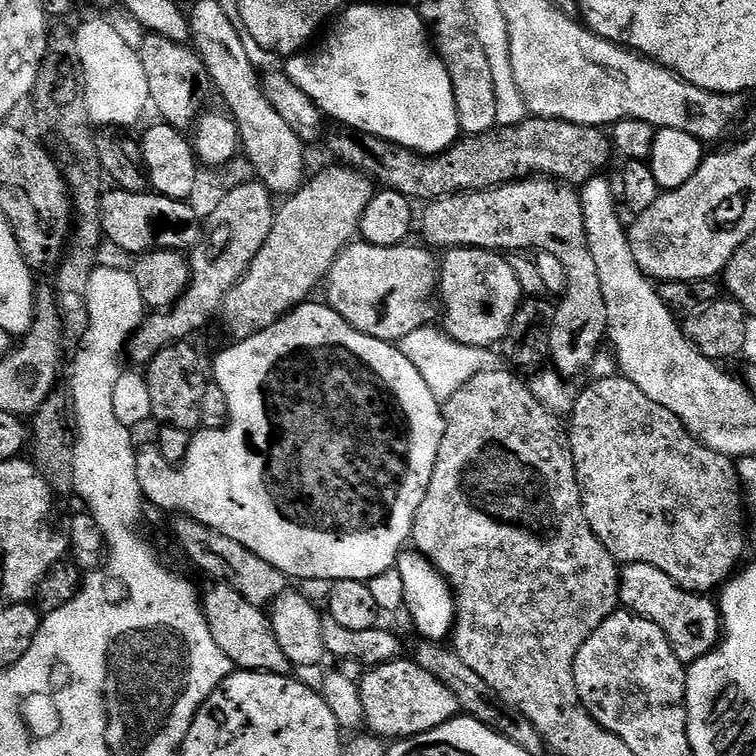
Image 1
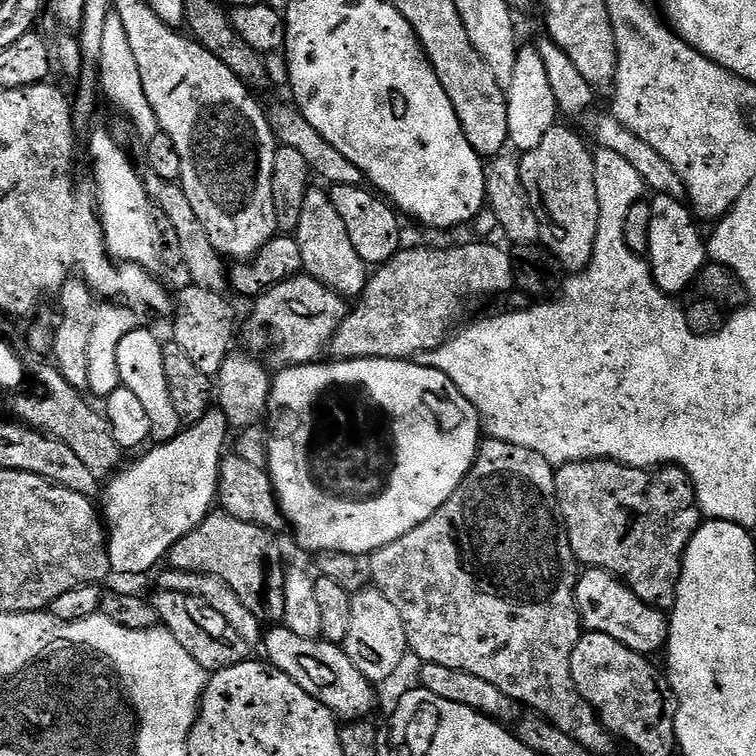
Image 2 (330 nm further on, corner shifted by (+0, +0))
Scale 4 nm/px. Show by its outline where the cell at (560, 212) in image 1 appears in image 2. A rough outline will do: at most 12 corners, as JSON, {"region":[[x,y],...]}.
{"region":[[572,128],[519,157],[543,247],[583,272],[598,238],[594,152]]}

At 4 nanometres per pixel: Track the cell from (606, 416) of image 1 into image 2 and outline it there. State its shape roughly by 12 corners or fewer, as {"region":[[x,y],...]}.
{"region":[[561,464],[581,565],[676,605],[702,523],[683,469]]}

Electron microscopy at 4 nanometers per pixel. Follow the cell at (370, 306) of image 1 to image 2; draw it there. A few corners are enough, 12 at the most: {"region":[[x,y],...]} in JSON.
{"region":[[301,274],[255,297],[247,351],[273,369],[311,364],[348,315]]}

